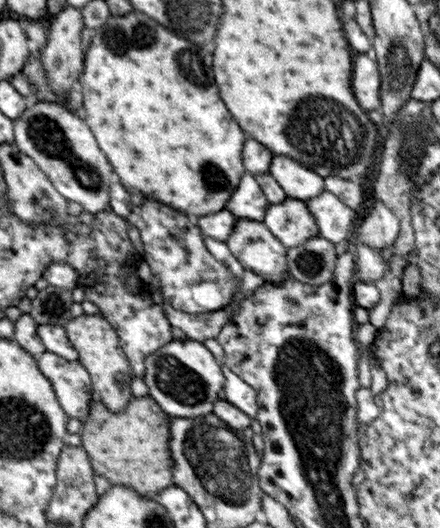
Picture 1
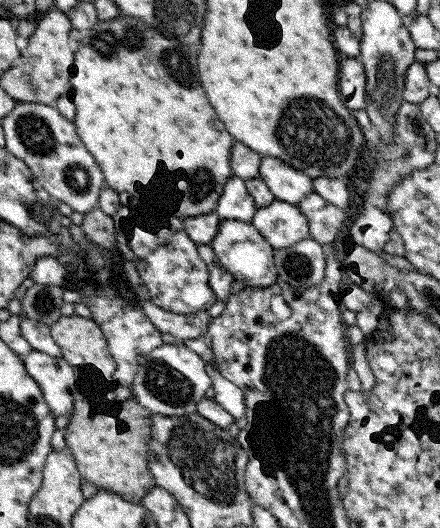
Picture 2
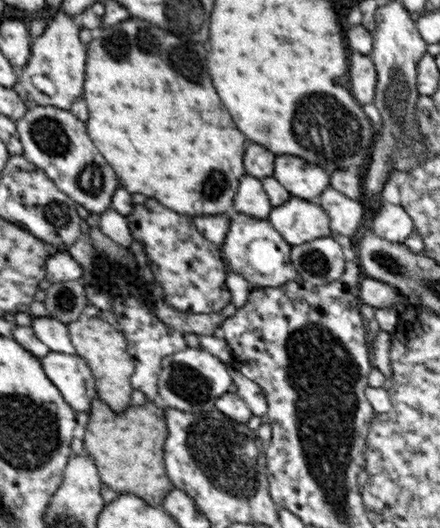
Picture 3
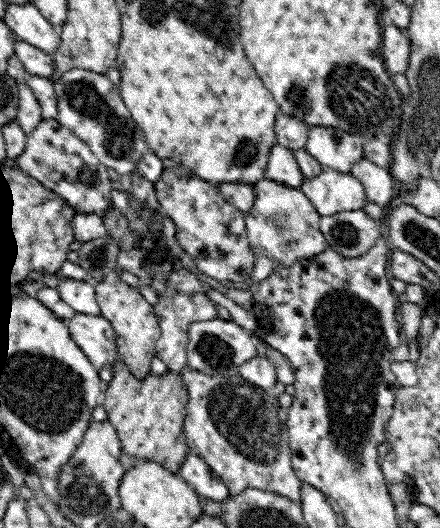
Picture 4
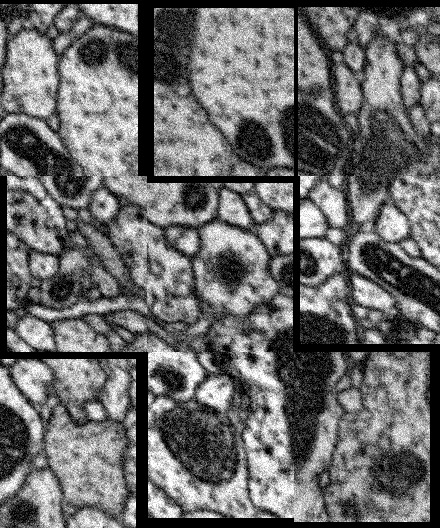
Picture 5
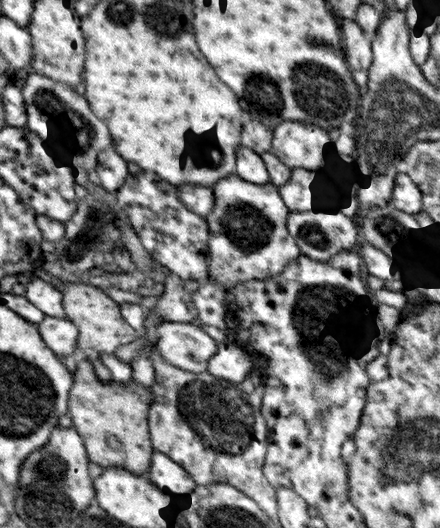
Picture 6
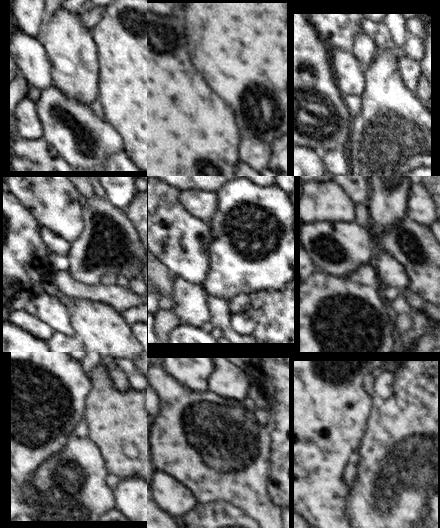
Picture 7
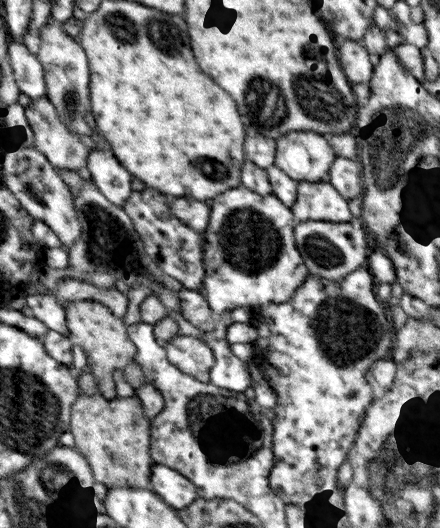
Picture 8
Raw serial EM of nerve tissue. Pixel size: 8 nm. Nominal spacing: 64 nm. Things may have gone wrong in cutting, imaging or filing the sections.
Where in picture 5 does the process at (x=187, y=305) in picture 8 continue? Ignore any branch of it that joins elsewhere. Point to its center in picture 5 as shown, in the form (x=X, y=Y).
(x=115, y=397)

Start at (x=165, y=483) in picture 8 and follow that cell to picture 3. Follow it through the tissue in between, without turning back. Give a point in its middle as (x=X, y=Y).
(x=184, y=509)

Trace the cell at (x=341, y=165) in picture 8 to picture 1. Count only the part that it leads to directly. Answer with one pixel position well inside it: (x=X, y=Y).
(x=335, y=220)

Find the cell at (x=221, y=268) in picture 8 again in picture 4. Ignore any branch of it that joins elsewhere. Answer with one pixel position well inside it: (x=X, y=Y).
(x=282, y=222)

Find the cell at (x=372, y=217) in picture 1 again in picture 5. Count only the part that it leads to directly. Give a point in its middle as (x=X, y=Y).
(x=391, y=224)

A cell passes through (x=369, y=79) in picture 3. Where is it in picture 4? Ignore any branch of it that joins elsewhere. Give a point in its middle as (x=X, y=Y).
(x=396, y=55)

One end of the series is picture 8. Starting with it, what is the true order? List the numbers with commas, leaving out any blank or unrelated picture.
8, 7, 6, 5, 4, 3, 2, 1

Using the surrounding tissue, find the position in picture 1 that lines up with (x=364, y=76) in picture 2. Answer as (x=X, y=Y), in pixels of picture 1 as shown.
(x=374, y=73)

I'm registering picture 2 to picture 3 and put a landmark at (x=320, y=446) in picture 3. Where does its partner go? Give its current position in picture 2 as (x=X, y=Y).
(x=299, y=449)

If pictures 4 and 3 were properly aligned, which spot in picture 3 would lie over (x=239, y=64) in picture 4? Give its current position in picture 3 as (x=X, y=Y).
(x=203, y=96)

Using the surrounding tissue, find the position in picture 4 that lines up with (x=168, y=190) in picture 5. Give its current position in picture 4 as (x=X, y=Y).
(x=219, y=147)

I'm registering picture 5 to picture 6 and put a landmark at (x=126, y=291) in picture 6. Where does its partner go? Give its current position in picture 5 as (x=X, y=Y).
(x=115, y=326)

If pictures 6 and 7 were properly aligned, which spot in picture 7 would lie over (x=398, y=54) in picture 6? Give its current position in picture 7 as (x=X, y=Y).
(x=393, y=79)

